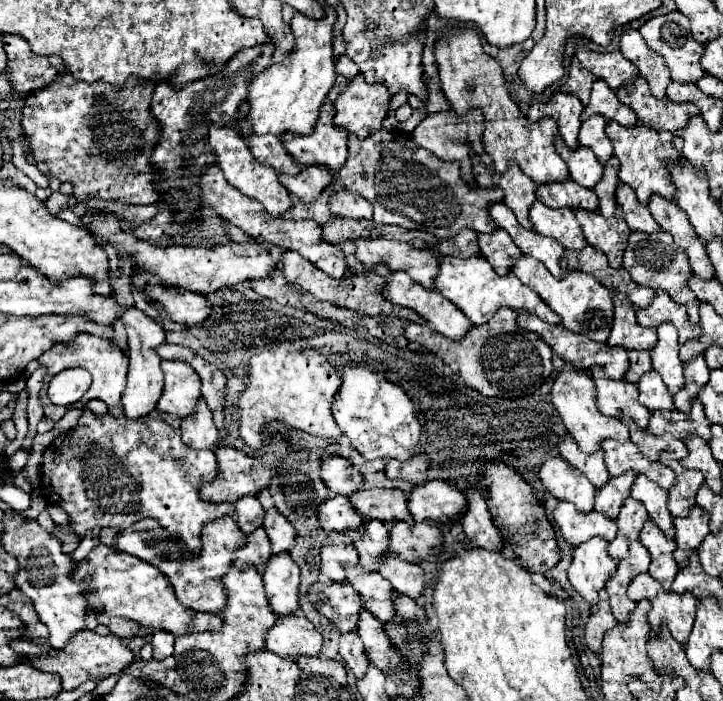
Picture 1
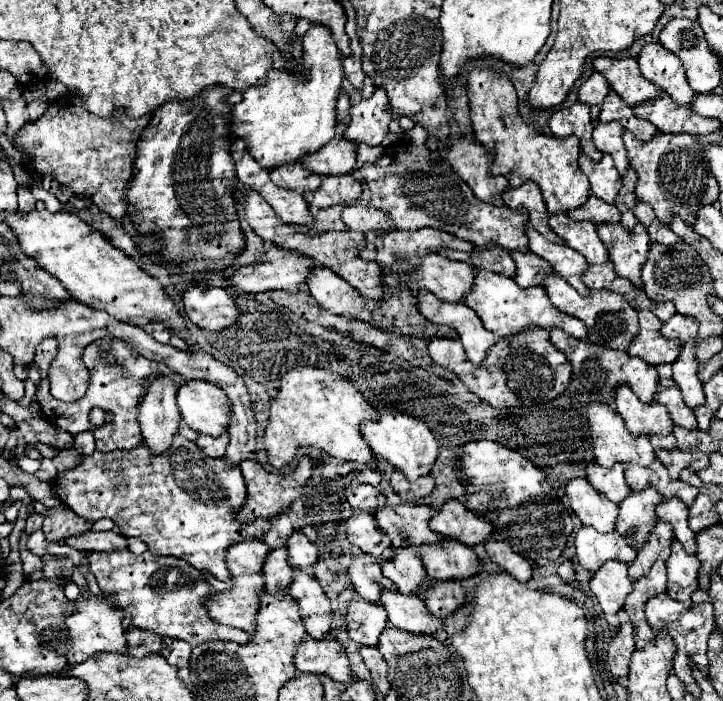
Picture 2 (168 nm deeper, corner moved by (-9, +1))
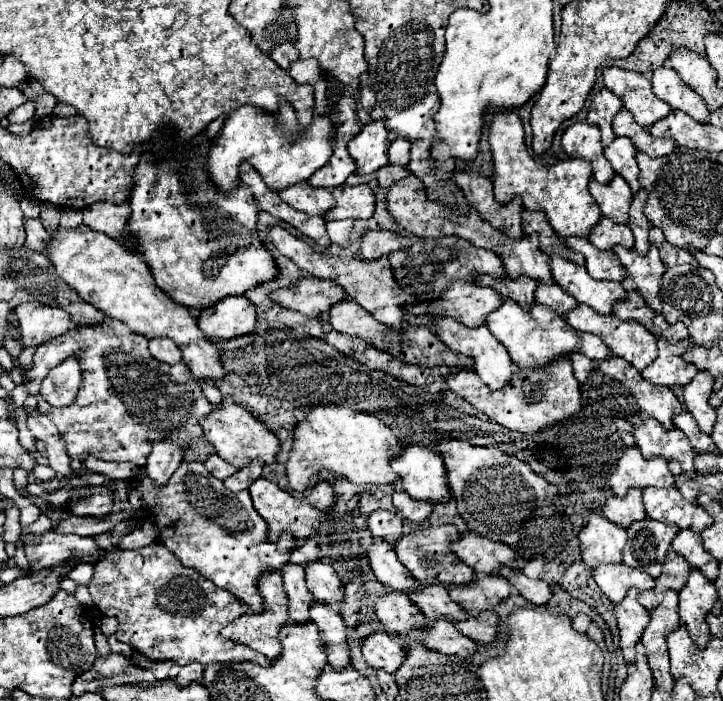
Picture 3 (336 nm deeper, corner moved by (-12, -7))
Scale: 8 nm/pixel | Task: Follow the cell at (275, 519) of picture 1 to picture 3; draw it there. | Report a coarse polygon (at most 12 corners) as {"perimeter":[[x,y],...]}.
{"perimeter":[[316,560],[306,564],[306,584],[338,610],[344,588],[334,568]]}

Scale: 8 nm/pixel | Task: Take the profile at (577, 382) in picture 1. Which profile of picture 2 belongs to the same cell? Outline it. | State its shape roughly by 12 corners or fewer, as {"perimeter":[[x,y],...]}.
{"perimeter":[[587,404],[597,464],[649,466],[655,450],[609,404]]}

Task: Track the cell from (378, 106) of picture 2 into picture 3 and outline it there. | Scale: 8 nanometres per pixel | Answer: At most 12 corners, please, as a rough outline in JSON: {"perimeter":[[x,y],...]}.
{"perimeter":[[384,120],[370,122],[348,144],[358,174],[388,164]]}

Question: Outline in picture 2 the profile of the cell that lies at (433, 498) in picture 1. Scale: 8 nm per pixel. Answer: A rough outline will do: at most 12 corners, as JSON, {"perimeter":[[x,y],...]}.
{"perimeter":[[457,498],[429,520],[437,534],[467,546],[485,542],[493,524]]}

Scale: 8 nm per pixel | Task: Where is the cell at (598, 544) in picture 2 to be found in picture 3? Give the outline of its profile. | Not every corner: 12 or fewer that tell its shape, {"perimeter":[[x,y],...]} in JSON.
{"perimeter":[[602,564],[594,580],[612,604],[630,588],[654,588],[652,576],[626,564]]}

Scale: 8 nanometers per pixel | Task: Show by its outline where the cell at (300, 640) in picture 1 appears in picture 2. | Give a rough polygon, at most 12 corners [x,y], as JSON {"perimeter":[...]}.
{"perimeter":[[305,636],[295,652],[299,672],[355,678],[343,646]]}

